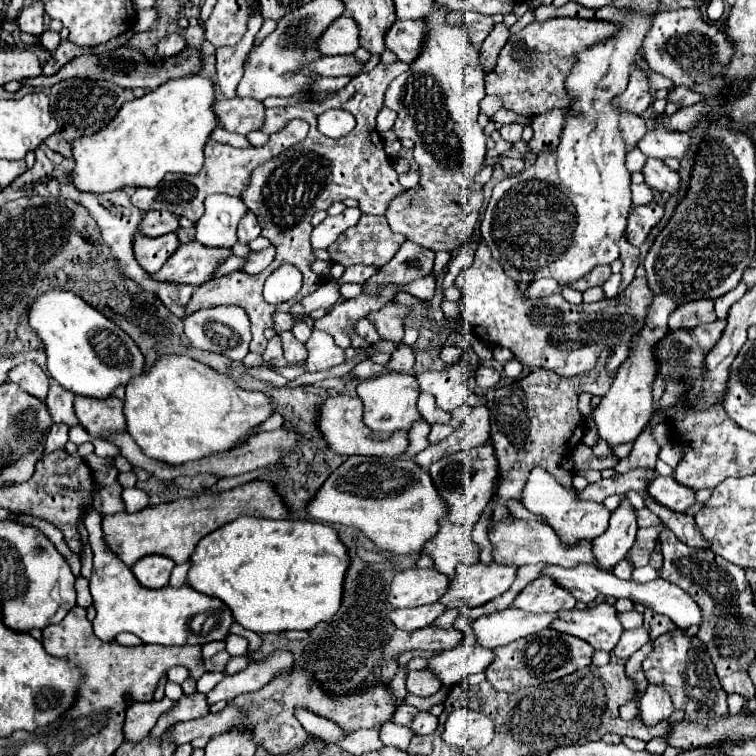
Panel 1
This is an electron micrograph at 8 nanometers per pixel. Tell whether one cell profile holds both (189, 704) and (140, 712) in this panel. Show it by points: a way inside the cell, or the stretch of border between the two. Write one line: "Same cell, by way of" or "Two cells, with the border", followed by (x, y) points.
Two cells, with the border (150, 734), (159, 718), (166, 711), (172, 709), (175, 702)

